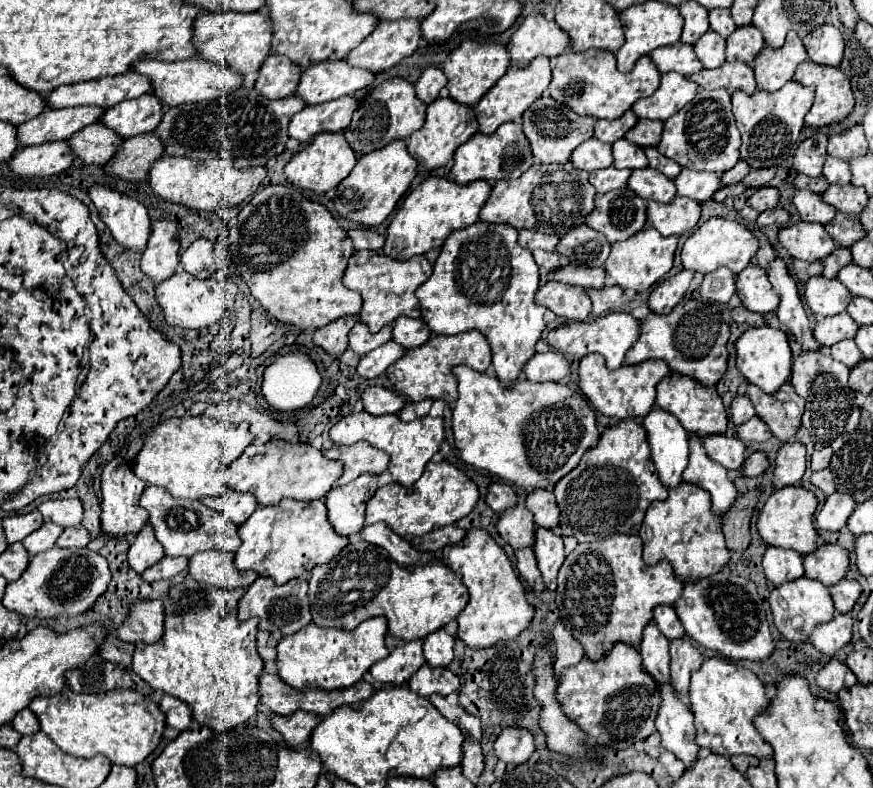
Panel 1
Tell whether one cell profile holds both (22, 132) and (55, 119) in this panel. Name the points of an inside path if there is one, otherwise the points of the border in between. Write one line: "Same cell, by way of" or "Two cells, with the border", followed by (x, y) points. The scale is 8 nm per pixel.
Same cell, by way of (40, 134)

